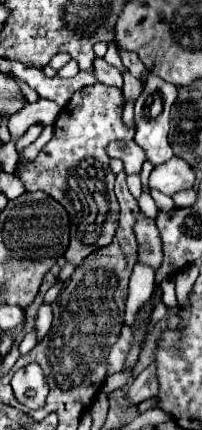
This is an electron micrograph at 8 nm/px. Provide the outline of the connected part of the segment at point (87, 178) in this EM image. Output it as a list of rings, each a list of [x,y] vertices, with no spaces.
[[[95,84],[87,90],[77,90],[71,102],[63,106],[49,144],[43,146],[39,156],[25,170],[17,172],[27,192],[43,190],[67,210],[71,220],[71,240],[65,258],[73,264],[81,264],[93,250],[107,246],[117,228],[119,204],[113,194],[115,176],[109,172],[109,156],[105,148],[111,140],[131,140],[135,134],[133,128],[121,124],[121,106],[123,94],[111,86]]]

